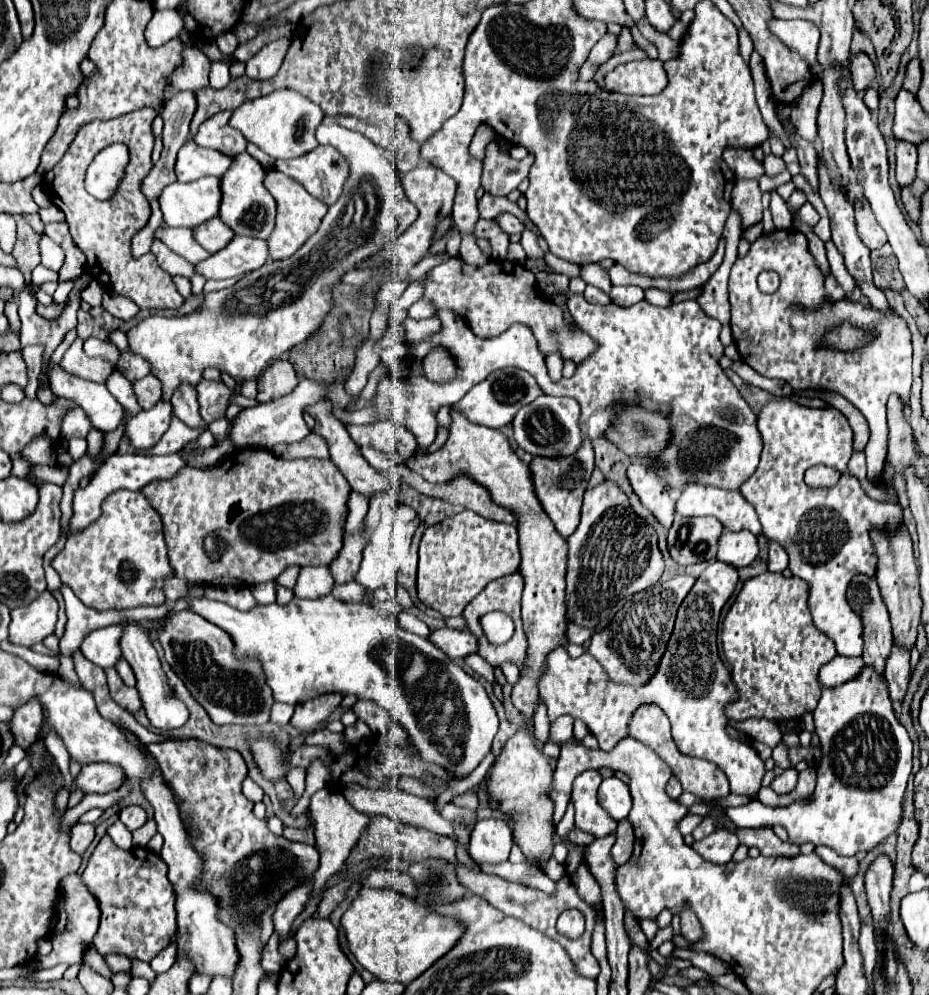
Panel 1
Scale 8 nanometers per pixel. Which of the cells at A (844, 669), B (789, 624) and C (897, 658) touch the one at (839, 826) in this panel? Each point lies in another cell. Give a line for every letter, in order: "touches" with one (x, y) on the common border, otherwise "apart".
A: touches (845, 681)
B: touches (818, 700)
C: touches (888, 690)

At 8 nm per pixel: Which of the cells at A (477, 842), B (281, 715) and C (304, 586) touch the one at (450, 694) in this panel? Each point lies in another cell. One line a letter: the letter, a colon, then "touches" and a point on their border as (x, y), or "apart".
A: apart
B: touches (284, 703)
C: touches (312, 598)

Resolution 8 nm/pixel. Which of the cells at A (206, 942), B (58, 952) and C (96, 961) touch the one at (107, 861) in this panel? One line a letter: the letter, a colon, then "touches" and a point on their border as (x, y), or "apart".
A: touches (173, 888)
B: touches (98, 906)
C: touches (97, 950)

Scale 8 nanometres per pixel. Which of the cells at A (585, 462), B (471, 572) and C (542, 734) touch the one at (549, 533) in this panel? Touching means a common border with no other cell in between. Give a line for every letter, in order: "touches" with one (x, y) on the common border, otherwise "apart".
A: touches (541, 505)
B: touches (519, 547)
C: touches (534, 709)

